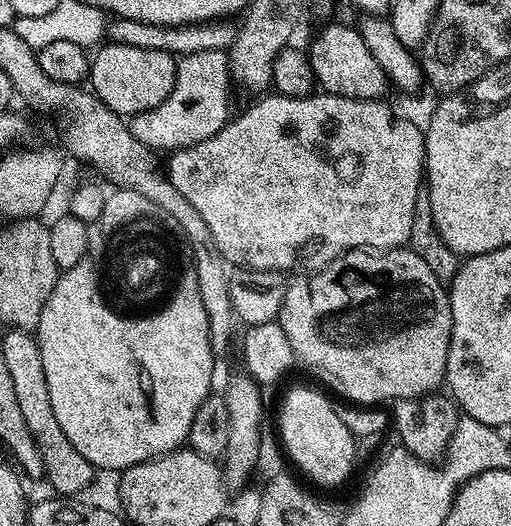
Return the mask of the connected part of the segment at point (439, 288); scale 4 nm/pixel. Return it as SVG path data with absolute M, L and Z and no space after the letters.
M411 247L398 249L384 249L382 251L352 251L336 257L322 269L314 270L311 277L299 277L292 280L285 291L285 303L281 303L281 311L278 315L278 323L289 338L295 352L296 362L304 365L317 380L320 386L326 387L332 394L340 393L340 398L356 405L368 407L378 406L380 403L394 403L413 399L414 397L426 397L434 394L438 385L444 384L447 375L447 356L449 355L449 343L451 342L451 328L453 327L453 315L451 314L451 298L448 290L439 282L437 274L431 270L431 265L419 253L414 253Z

